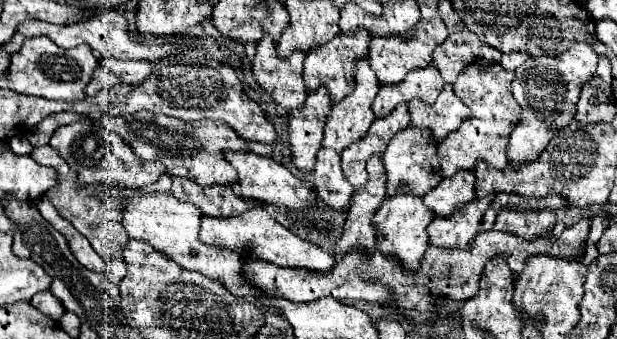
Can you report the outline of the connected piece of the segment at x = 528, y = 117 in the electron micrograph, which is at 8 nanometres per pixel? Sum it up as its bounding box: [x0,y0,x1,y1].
[507,43,597,163]

